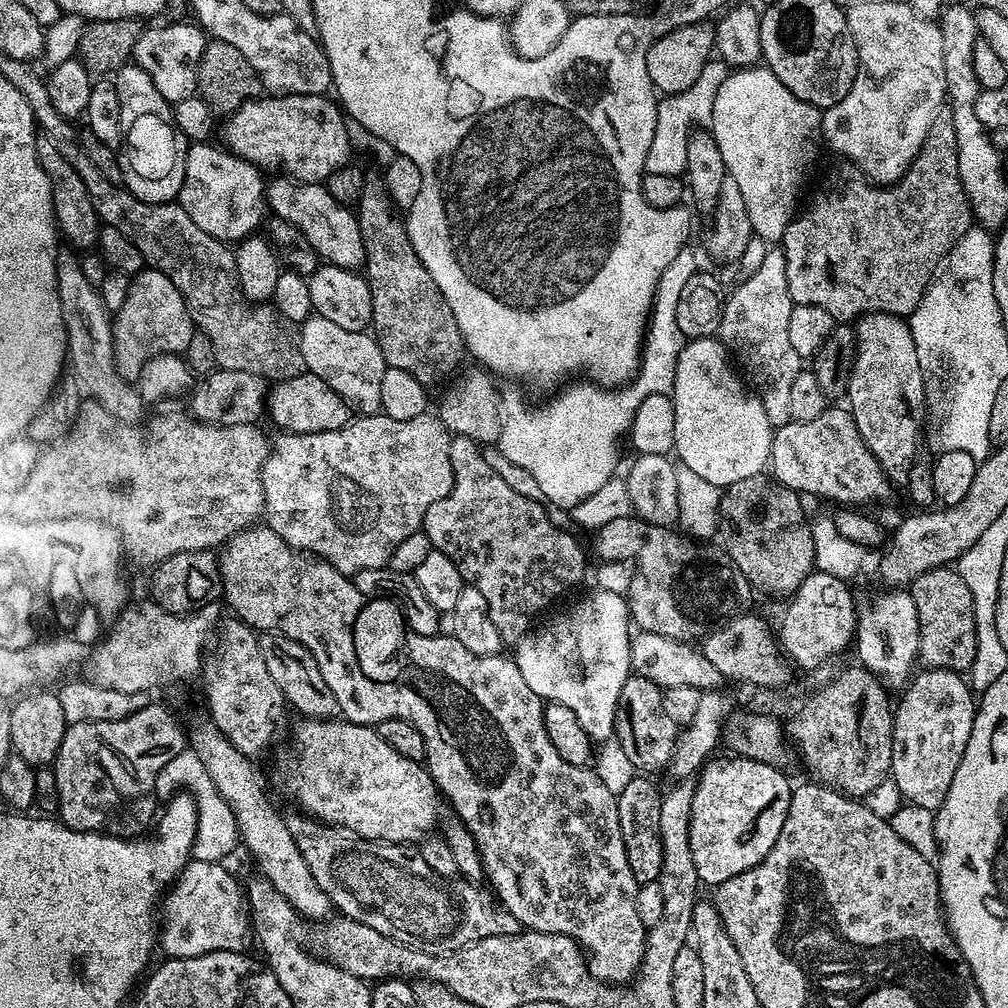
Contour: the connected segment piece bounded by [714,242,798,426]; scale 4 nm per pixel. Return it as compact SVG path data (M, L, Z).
M769 243L759 267L739 282L741 284L732 293L729 291L723 302L720 303L714 337L726 350L732 364L743 373L747 383L754 389L766 422L779 426L790 418L786 410L786 394L790 391L790 374L798 367L798 361L796 361L798 353L790 346L790 342L786 342L786 306L790 299L788 291L790 276L787 273L786 252L783 243Z

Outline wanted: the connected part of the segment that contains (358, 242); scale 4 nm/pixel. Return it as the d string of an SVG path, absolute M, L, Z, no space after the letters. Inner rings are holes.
M284 178L278 184L275 211L281 212L286 218L290 218L290 222L294 222L294 226L298 226L300 233L308 240L309 249L334 262L334 266L342 266L342 270L363 273L368 259L364 253L361 217L356 216L355 210L348 205L349 201L330 190L323 178Z

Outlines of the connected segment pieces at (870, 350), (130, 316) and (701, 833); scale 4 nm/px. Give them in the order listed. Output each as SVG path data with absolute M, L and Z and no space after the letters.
M865 312L855 321L856 357L848 383L846 397L847 407L858 426L858 434L862 434L862 442L874 454L878 466L893 482L907 481L916 451L920 448L920 423L924 420L924 376L926 370L920 365L918 350L914 346L914 334L910 330L908 320L891 316L885 312Z
M141 259L131 269L130 290L120 304L110 312L112 326L113 367L126 383L135 385L140 379L142 368L154 350L169 346L184 346L192 339L194 309L186 298L182 286L174 282L174 274L166 266L158 266L153 260Z
M718 750L701 762L686 790L686 851L701 881L714 882L754 858L782 826L789 777L767 758L748 752Z

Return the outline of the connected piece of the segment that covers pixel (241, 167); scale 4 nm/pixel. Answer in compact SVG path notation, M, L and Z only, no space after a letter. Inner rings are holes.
M207 142L193 143L188 149L182 203L190 210L190 214L194 214L194 218L198 218L198 222L202 222L202 226L208 228L209 232L213 234L240 232L243 228L251 229L252 223L259 218L261 212L265 211L264 184L266 184L266 177L254 166L228 156L225 152L220 152Z

